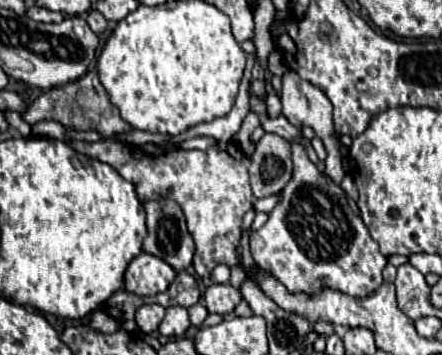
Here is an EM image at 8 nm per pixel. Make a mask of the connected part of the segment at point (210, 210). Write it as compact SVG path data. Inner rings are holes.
M72 141L70 145L86 157L110 163L124 179L128 179L130 175L130 181L134 183L138 199L142 203L158 199L162 195L174 199L182 207L188 221L188 231L196 243L194 269L202 279L210 277L212 269L218 263L234 265L238 261L236 245L242 235L240 223L244 213L252 207L254 195L248 183L250 159L242 153L242 149L236 143L216 143L206 151L176 149L172 153L156 157L148 153L138 153L136 147L118 141ZM126 153L130 159L130 171L126 169Z

